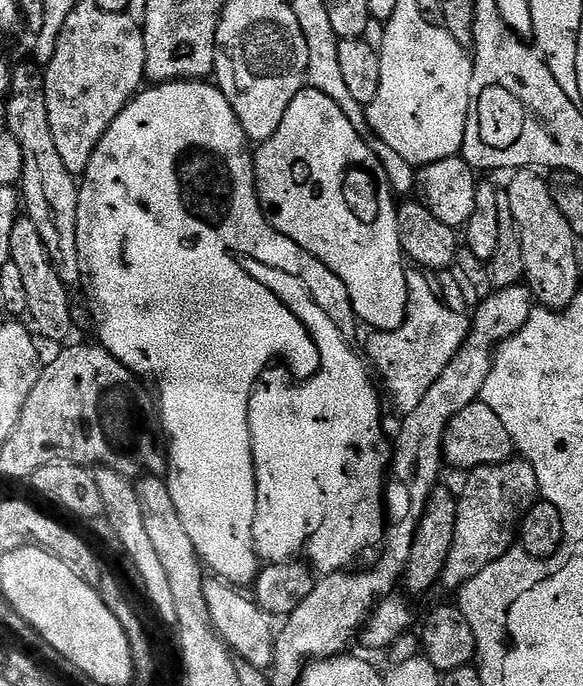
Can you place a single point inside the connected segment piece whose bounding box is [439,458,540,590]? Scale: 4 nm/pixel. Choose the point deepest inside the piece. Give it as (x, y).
(490, 510)

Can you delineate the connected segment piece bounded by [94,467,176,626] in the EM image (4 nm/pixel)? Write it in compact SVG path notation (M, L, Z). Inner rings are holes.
M97 467L94 475L98 482L98 494L102 494L103 519L108 520L110 526L114 526L114 534L118 534L118 542L122 546L124 556L132 563L133 570L140 575L140 580L144 583L144 592L148 595L149 602L156 607L157 614L168 623L168 626L175 625L176 611L174 610L174 593L170 590L170 578L148 537L135 483L129 477L109 468Z

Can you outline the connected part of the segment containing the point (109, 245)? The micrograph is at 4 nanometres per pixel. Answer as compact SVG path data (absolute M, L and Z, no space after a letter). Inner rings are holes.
M174 80L167 84L148 86L110 122L106 134L102 134L102 142L94 150L90 158L90 166L86 166L84 175L79 181L80 197L78 198L78 258L80 259L80 275L83 283L88 284L88 300L92 303L92 320L96 323L96 336L101 348L118 358L122 366L126 366L154 393L158 405L158 419L166 440L166 483L170 490L170 498L174 498L174 506L178 510L178 518L182 518L182 526L186 534L190 534L190 542L194 542L194 550L198 550L200 559L209 573L221 580L227 580L233 586L255 585L262 561L256 555L252 527L256 513L256 467L252 457L252 435L250 434L250 405L256 392L252 389L271 368L292 371L296 384L304 380L312 384L320 372L324 372L324 348L320 348L320 328L312 328L312 324L304 324L296 312L292 312L292 304L284 304L284 296L276 296L264 280L256 280L244 264L252 260L252 264L260 264L260 268L272 268L272 272L284 272L284 276L292 276L305 294L313 298L324 296L346 297L346 286L328 269L318 262L302 246L290 242L262 214L260 199L256 193L256 165L254 152L250 147L248 135L242 130L242 122L232 109L232 103L221 94L215 83L204 80Z

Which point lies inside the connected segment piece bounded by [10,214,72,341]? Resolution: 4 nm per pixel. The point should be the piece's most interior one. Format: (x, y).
(50, 309)

